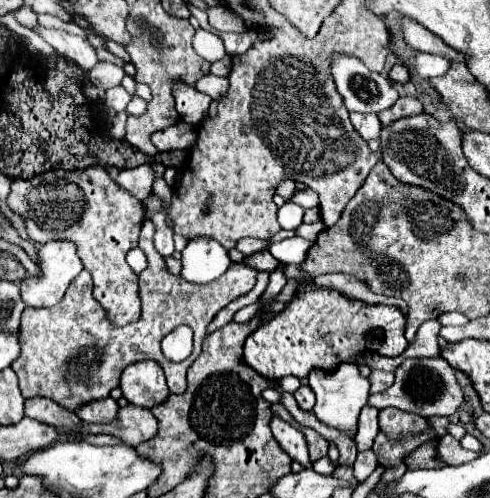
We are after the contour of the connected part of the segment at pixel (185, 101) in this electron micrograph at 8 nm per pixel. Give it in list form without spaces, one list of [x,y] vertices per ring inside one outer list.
[[[182,81],[175,82],[175,107],[183,121],[193,125],[201,123],[207,115],[211,98],[204,93],[196,91],[194,86],[189,86]]]

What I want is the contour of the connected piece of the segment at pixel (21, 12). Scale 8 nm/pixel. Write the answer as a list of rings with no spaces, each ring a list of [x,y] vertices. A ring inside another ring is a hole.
[[[25,4],[23,7],[15,11],[14,13],[15,19],[23,25],[23,27],[27,27],[27,29],[31,29],[31,31],[35,31],[35,28],[38,25],[38,19],[35,12],[32,10],[31,5]]]

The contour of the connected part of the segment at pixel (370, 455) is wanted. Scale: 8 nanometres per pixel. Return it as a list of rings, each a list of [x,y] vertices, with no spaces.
[[[367,449],[367,451],[359,451],[357,453],[357,459],[355,459],[355,463],[353,463],[353,469],[355,469],[355,479],[357,481],[365,481],[375,469],[377,469],[377,457],[375,457],[375,453],[371,451],[371,449]]]

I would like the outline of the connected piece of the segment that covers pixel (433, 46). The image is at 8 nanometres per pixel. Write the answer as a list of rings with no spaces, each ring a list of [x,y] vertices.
[[[401,15],[399,17],[399,23],[401,23],[401,29],[403,29],[403,37],[405,37],[405,43],[409,47],[413,47],[415,51],[425,51],[425,53],[435,53],[435,55],[441,55],[449,61],[463,61],[465,57],[461,57],[461,53],[453,53],[453,49],[449,49],[437,35],[433,35],[429,29],[425,29],[423,25],[419,25],[417,21]]]

